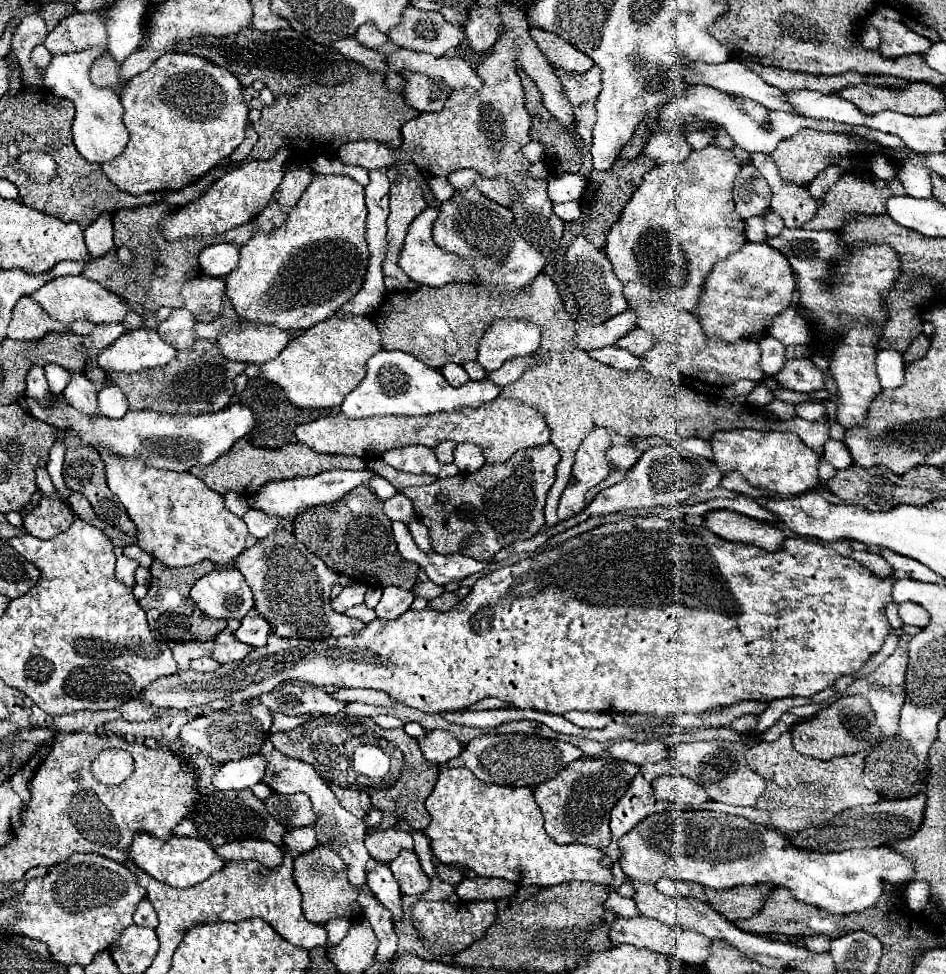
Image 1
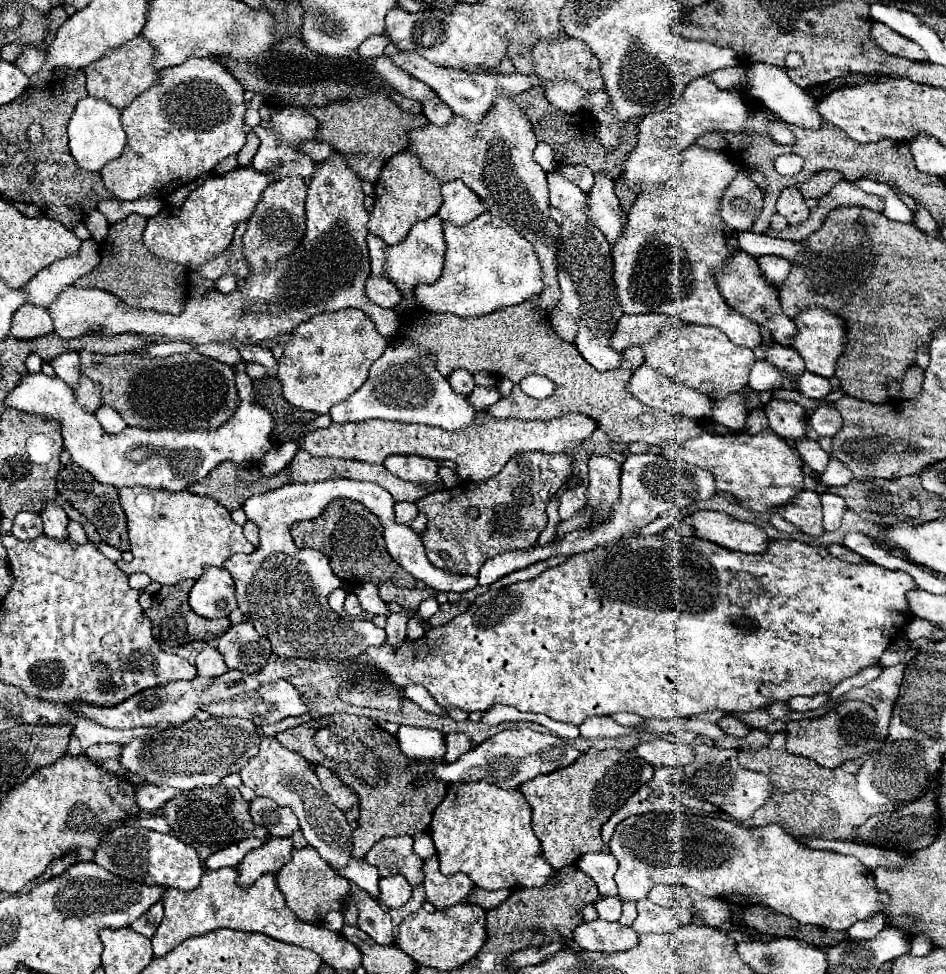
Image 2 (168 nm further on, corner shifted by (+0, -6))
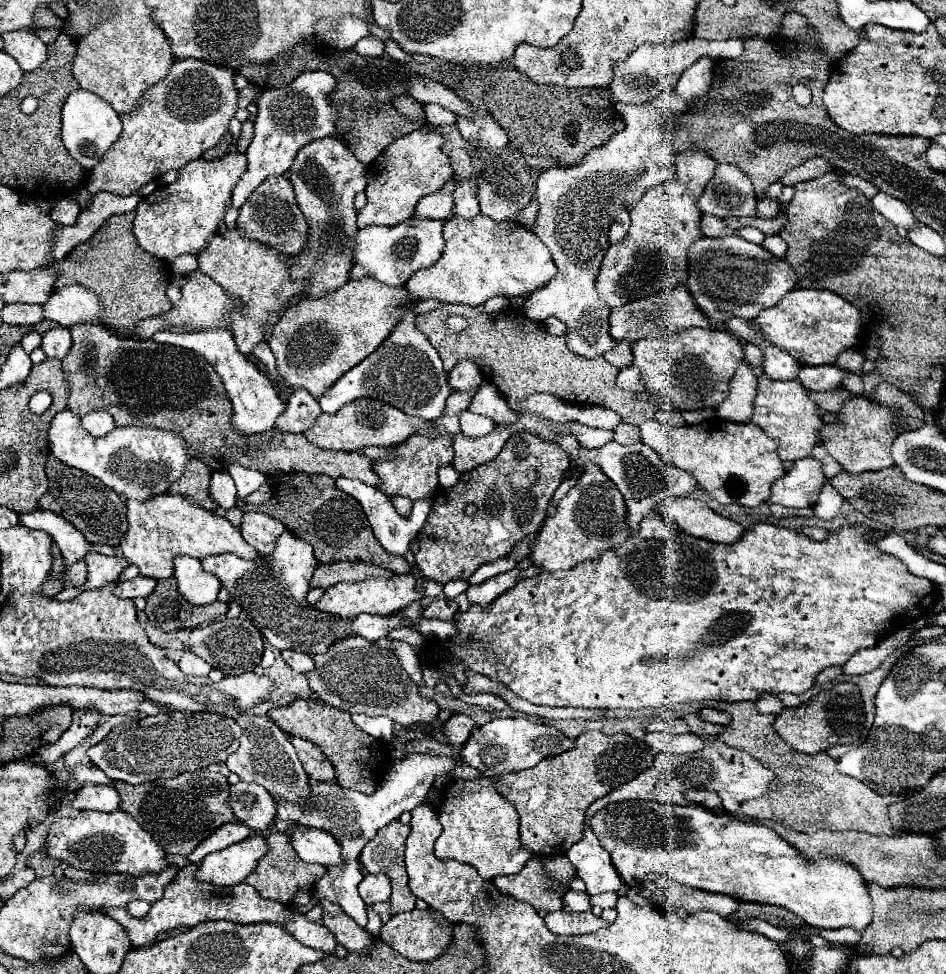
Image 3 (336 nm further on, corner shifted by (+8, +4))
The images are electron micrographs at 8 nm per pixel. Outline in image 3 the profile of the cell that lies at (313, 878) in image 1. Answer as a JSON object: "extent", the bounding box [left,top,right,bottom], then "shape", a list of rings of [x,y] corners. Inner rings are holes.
{"extent":[244,832,324,906],"shape":[[[272,832],[272,834],[266,836],[266,842],[268,842],[268,852],[260,858],[256,870],[244,882],[254,886],[262,898],[278,900],[278,902],[288,906],[292,902],[296,890],[300,890],[300,888],[308,888],[310,890],[310,886],[324,874],[324,866],[302,862],[296,856],[294,848],[290,846],[290,840],[288,840],[286,832]]]}

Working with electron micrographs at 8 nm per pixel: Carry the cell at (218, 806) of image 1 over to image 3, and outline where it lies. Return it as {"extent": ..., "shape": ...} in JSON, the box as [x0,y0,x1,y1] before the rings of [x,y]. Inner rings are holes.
{"extent":[110,770,234,856],"shape":[[[210,770],[184,772],[170,780],[154,780],[138,786],[124,782],[110,782],[120,794],[120,810],[132,814],[156,842],[164,846],[166,854],[188,856],[204,838],[208,838],[218,826],[234,822],[234,812],[228,802],[228,780],[226,776]]]}

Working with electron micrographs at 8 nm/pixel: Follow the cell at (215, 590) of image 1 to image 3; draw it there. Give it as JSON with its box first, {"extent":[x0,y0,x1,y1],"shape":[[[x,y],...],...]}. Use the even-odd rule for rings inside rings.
{"extent":[174,556,222,606],"shape":[[[192,556],[174,558],[174,578],[178,582],[180,594],[196,606],[216,602],[218,590],[222,586],[220,580],[214,578],[212,574],[204,572],[200,560],[196,560]]]}

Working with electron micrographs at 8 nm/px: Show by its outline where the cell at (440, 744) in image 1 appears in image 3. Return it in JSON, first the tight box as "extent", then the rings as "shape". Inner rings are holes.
{"extent":[444,714,474,744],"shape":[[[452,714],[452,718],[444,724],[444,736],[448,744],[464,744],[472,730],[474,730],[474,722],[472,718],[464,716],[464,714]]]}

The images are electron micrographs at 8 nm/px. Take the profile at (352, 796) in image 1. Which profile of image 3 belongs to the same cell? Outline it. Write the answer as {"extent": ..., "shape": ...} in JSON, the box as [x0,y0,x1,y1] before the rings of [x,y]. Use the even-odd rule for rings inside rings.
{"extent":[288,734,336,782],"shape":[[[288,734],[288,740],[292,742],[306,774],[312,778],[312,780],[318,780],[318,782],[336,782],[334,778],[334,766],[328,762],[328,758],[322,754],[322,750],[312,744],[310,740],[302,740],[298,736],[290,736]]]}

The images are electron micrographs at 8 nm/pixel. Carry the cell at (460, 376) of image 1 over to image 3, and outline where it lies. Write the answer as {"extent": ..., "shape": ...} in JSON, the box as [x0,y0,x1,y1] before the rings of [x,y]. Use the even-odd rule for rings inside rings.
{"extent":[448,360,484,394],"shape":[[[460,360],[460,362],[454,366],[454,370],[450,372],[448,382],[450,382],[452,390],[460,390],[460,392],[470,392],[470,394],[474,394],[474,392],[480,388],[480,384],[484,382],[484,378],[482,378],[480,366],[476,366],[476,364],[470,362],[470,360]]]}

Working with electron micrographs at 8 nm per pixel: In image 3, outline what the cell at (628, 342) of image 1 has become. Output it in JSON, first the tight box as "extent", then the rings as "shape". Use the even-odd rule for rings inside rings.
{"extent":[604,342,632,368],"shape":[[[616,342],[616,346],[604,354],[604,358],[614,364],[616,368],[626,368],[632,364],[632,350],[630,350],[630,342]]]}

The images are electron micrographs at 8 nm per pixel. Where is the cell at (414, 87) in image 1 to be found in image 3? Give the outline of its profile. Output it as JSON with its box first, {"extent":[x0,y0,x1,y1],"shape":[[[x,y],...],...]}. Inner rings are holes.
{"extent":[424,104,456,126],"shape":[[[426,104],[426,106],[424,106],[424,112],[426,112],[426,120],[428,120],[428,124],[434,124],[434,126],[456,124],[456,114],[452,114],[450,110],[444,110],[442,106]]]}

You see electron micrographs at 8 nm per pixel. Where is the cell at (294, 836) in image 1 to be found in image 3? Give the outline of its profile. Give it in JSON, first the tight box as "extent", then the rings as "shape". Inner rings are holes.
{"extent":[196,836,268,886],"shape":[[[262,836],[246,838],[240,844],[232,844],[230,848],[204,858],[196,870],[196,880],[216,886],[240,884],[248,874],[252,874],[264,852],[268,852],[268,846]]]}

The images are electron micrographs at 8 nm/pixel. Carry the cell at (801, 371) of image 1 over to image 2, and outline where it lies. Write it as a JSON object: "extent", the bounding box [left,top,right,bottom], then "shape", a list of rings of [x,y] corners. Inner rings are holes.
{"extent":[796,370,830,400],"shape":[[[808,370],[802,372],[796,378],[796,390],[802,392],[806,398],[814,398],[814,400],[822,400],[830,394],[830,384],[826,378],[810,374]]]}

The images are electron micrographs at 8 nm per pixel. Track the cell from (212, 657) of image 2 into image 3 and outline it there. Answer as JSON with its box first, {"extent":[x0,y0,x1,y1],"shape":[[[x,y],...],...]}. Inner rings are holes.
{"extent":[178,652,212,676],"shape":[[[184,652],[182,658],[178,660],[180,670],[188,676],[208,676],[208,672],[212,670],[210,664],[206,664],[202,658],[198,658],[194,652]]]}

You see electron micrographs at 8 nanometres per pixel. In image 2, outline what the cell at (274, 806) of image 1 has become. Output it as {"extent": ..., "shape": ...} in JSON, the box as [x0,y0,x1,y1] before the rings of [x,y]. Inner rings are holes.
{"extent":[250,798,300,836],"shape":[[[254,798],[250,802],[250,816],[256,824],[268,828],[270,836],[290,836],[300,830],[296,814],[290,808],[278,806],[274,800],[268,798]]]}

